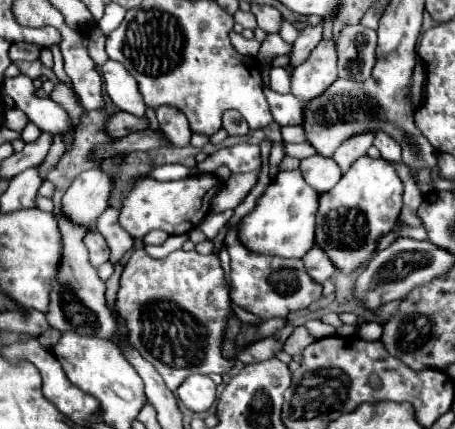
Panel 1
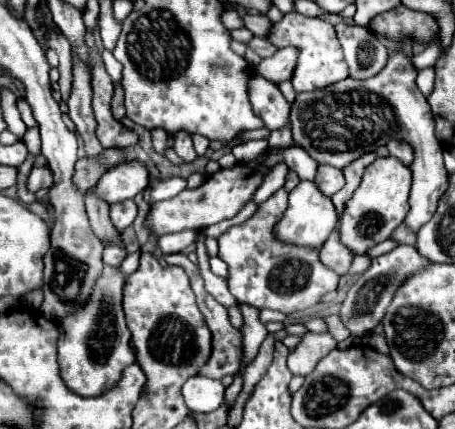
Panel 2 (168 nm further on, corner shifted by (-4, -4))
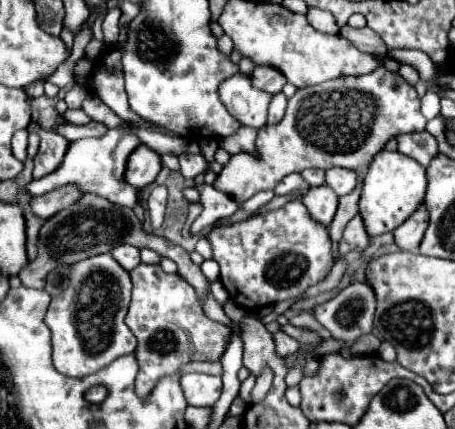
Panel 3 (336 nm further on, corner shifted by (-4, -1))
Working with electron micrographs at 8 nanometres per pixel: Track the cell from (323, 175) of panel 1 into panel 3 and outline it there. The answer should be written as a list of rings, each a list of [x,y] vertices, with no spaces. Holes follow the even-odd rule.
[[[329,168],[327,170],[327,186],[331,186],[335,190],[335,194],[339,194],[339,196],[353,192],[357,182],[359,182],[359,176],[353,170],[347,170],[347,168]]]

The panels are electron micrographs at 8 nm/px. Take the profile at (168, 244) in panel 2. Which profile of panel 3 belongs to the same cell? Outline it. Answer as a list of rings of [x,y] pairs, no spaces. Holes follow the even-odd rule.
[[[203,184],[197,186],[197,190],[201,192],[201,200],[203,200],[203,212],[201,216],[193,222],[191,232],[201,232],[205,228],[211,228],[217,220],[221,218],[229,218],[231,214],[235,214],[241,204],[237,200],[233,200],[229,194],[217,190],[215,186]]]

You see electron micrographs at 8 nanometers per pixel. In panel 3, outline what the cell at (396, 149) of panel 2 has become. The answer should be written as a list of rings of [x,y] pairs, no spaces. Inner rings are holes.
[[[413,132],[397,136],[399,150],[411,158],[415,158],[421,166],[429,166],[429,162],[439,154],[437,138],[429,132]]]

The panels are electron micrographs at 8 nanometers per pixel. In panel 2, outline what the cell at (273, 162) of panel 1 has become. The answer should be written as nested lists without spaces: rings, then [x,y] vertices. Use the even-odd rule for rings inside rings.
[[[281,187],[257,207],[257,213],[251,219],[225,231],[219,237],[219,257],[229,265],[227,283],[237,303],[249,303],[257,309],[275,309],[289,315],[317,305],[325,293],[335,291],[339,275],[321,265],[317,259],[319,249],[297,249],[273,241],[271,231],[285,211],[285,201],[287,191]]]

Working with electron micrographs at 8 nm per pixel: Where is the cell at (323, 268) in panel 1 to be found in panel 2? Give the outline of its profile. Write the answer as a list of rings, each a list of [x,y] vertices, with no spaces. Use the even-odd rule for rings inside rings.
[[[333,231],[329,235],[329,239],[325,241],[325,245],[319,251],[319,259],[325,267],[329,267],[331,271],[335,271],[337,275],[345,275],[351,267],[353,261],[353,253],[349,249],[345,249],[337,237],[337,231]]]

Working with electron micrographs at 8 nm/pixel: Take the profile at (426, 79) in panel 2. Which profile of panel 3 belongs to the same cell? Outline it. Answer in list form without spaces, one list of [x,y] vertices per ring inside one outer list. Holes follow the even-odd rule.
[[[427,92],[423,98],[421,98],[421,114],[427,118],[427,120],[433,120],[435,116],[439,116],[439,96],[433,94],[433,92]]]

